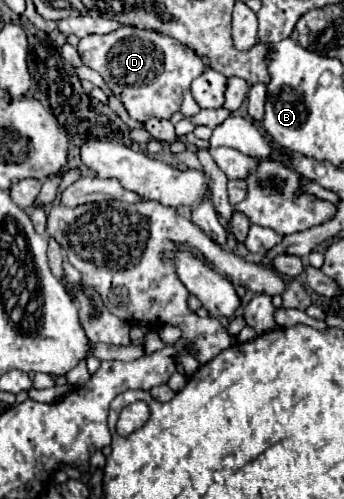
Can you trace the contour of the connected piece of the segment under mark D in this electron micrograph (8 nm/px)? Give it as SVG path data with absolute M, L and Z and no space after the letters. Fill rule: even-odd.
M124 26L104 36L86 36L78 44L78 54L84 66L96 70L106 80L110 90L128 110L130 118L138 122L148 118L170 118L178 112L190 82L204 72L204 62L188 46L160 32L140 30L134 26Z

